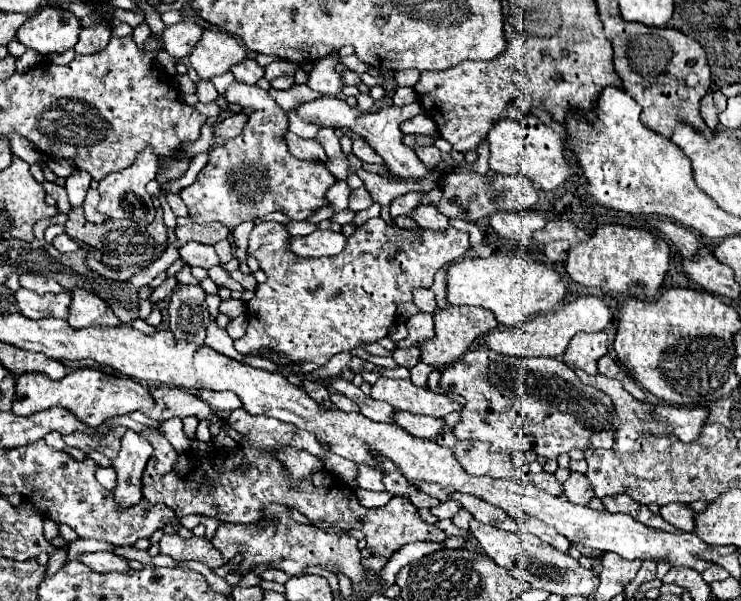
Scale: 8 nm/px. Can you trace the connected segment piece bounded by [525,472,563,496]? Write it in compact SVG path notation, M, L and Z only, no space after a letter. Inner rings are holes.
M541 472L541 474L525 474L525 476L527 476L535 486L547 490L547 492L553 494L553 496L561 496L561 494L563 494L563 488L561 488L561 484L557 482L557 478L555 478L553 474Z

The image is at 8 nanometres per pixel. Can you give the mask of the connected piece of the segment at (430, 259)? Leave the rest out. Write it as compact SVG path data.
M371 218L359 226L345 244L345 250L335 258L309 258L301 260L287 250L287 230L277 222L261 222L253 228L249 236L249 254L253 254L267 280L257 284L257 292L247 300L247 334L235 342L235 350L241 354L255 352L257 348L269 346L277 352L293 356L297 362L311 362L325 366L331 356L339 352L351 352L353 348L373 344L389 334L389 328L395 324L395 310L401 302L413 300L413 288L429 288L433 276L449 262L457 262L471 248L469 234L455 228L447 230L407 230L387 224L383 218Z

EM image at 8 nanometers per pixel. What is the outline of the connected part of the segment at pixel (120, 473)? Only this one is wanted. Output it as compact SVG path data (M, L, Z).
M127 430L121 442L117 458L111 460L111 466L117 472L117 486L113 488L113 498L121 510L135 506L141 496L141 476L145 464L153 452L153 446L133 430Z

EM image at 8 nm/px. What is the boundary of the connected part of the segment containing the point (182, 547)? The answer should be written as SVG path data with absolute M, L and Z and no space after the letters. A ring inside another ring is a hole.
M173 526L163 528L163 538L159 540L159 552L165 556L171 556L175 562L197 560L207 564L209 568L219 568L227 562L209 540L197 538L197 536L183 540Z

